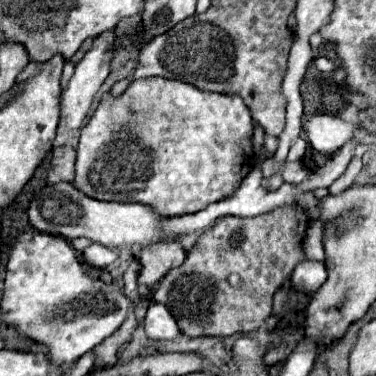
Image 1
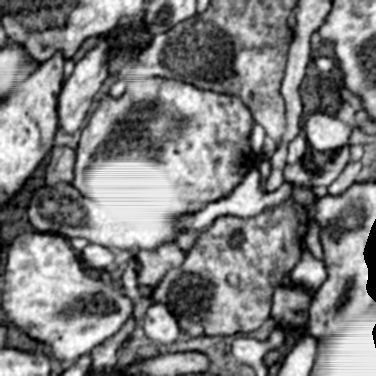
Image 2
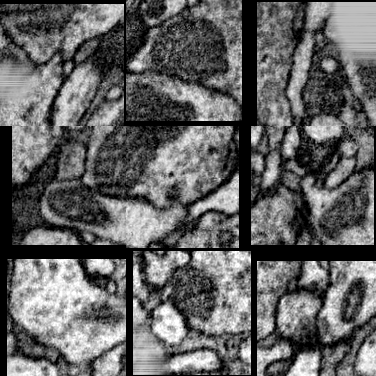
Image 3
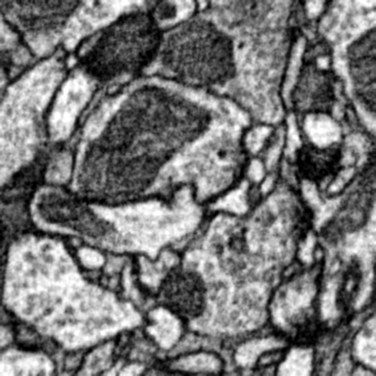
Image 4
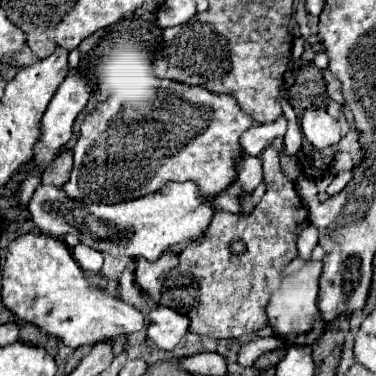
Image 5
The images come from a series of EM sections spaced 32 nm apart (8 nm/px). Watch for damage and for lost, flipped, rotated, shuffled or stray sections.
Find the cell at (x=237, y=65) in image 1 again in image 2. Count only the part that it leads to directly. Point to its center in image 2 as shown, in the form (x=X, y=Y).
(x=239, y=47)

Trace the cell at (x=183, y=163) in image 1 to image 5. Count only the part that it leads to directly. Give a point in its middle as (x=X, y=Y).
(x=157, y=131)

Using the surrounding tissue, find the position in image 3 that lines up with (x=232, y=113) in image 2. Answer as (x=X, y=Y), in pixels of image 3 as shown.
(x=223, y=108)

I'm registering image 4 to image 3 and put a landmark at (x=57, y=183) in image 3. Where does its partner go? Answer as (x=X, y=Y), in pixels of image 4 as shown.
(x=46, y=189)

